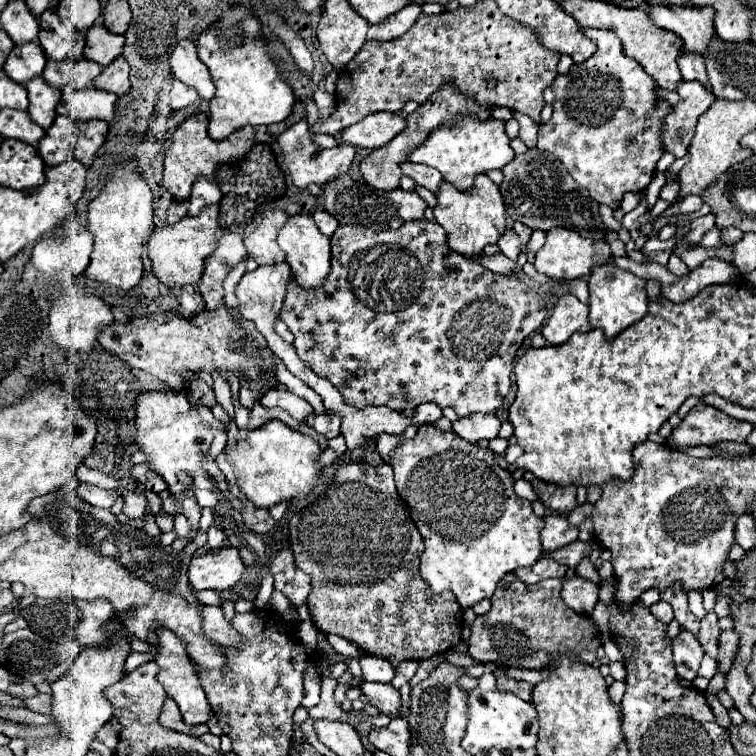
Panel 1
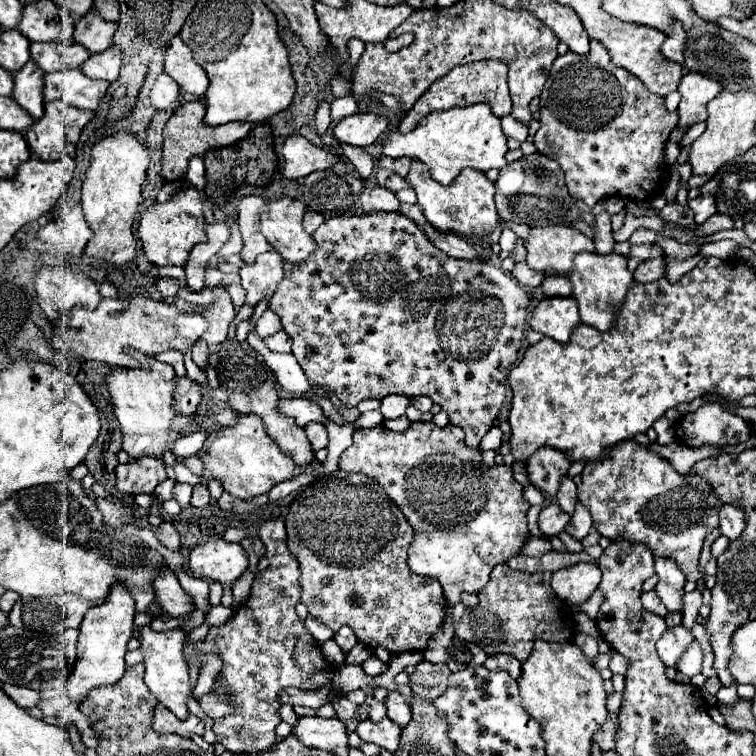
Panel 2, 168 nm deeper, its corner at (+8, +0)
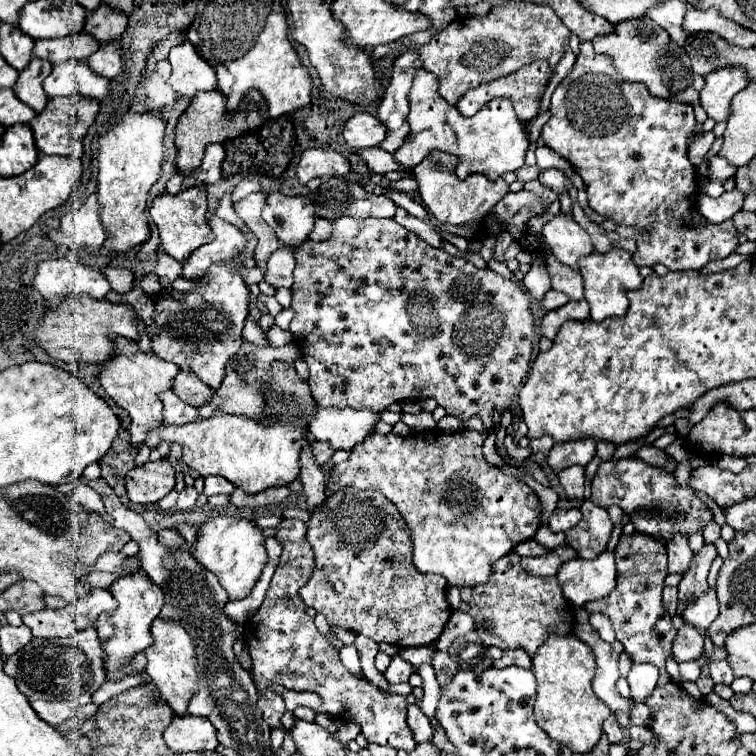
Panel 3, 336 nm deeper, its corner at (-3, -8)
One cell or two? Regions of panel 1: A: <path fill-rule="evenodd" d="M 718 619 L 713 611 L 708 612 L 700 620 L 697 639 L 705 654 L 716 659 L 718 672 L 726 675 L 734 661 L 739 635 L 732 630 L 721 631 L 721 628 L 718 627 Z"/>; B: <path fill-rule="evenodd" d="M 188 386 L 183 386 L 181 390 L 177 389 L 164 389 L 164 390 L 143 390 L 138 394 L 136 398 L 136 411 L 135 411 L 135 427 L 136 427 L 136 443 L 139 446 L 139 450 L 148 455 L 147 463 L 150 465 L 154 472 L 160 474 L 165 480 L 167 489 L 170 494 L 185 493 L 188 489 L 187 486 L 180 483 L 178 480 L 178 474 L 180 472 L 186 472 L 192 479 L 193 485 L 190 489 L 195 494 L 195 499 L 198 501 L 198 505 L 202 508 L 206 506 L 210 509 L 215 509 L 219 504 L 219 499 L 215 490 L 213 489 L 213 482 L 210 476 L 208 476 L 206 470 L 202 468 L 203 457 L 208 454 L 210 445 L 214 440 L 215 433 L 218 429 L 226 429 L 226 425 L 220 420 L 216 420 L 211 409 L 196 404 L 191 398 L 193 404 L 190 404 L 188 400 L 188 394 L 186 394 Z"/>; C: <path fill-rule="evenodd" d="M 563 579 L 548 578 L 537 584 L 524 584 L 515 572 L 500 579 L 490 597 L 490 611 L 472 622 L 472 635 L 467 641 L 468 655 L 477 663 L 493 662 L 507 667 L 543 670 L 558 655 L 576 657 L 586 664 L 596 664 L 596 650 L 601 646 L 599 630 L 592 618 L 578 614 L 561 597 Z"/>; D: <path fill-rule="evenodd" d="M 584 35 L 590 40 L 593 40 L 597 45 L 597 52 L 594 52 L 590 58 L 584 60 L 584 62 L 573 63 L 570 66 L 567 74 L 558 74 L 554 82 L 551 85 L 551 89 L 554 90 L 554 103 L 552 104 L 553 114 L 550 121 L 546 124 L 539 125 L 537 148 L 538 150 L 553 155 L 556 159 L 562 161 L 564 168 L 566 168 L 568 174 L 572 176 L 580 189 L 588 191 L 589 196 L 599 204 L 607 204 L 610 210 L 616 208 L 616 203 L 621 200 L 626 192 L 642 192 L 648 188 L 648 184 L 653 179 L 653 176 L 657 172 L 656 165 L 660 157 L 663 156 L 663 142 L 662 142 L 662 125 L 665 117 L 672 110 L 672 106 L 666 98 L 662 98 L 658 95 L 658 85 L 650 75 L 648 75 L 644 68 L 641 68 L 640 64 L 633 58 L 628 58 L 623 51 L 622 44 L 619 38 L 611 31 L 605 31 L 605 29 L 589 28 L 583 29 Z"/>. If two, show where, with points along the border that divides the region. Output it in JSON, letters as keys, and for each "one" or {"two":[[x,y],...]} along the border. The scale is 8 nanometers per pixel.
{"A":{"two":[[721,631],[717,635],[718,655],[715,658]]},"B":"one","C":"one","D":"one"}

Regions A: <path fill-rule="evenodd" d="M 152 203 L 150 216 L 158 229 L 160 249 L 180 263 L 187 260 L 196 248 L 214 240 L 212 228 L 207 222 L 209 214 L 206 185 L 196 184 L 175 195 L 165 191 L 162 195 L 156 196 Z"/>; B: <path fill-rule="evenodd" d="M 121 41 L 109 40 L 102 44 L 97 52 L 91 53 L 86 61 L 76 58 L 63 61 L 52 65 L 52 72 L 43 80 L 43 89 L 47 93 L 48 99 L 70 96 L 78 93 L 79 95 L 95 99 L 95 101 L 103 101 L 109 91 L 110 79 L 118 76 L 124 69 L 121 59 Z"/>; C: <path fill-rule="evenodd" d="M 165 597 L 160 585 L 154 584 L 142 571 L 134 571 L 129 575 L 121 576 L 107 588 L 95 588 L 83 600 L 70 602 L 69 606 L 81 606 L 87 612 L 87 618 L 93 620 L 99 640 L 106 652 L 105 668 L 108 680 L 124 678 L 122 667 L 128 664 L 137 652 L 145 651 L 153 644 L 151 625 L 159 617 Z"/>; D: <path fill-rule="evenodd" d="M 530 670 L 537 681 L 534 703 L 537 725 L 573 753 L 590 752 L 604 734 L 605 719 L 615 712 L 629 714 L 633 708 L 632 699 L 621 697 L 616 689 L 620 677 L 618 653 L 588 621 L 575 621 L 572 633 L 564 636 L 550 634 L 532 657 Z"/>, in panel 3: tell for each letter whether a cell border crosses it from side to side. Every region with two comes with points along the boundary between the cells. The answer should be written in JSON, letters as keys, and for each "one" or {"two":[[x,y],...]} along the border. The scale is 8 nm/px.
{"A":"one","B":{"two":[[86,61],[97,74],[106,76],[109,79]]},"C":{"two":[[109,590],[116,601],[116,606],[113,611],[103,612],[95,623]]},"D":{"two":[[571,633],[574,633],[591,648],[596,666],[591,687],[594,693],[612,712]]}}

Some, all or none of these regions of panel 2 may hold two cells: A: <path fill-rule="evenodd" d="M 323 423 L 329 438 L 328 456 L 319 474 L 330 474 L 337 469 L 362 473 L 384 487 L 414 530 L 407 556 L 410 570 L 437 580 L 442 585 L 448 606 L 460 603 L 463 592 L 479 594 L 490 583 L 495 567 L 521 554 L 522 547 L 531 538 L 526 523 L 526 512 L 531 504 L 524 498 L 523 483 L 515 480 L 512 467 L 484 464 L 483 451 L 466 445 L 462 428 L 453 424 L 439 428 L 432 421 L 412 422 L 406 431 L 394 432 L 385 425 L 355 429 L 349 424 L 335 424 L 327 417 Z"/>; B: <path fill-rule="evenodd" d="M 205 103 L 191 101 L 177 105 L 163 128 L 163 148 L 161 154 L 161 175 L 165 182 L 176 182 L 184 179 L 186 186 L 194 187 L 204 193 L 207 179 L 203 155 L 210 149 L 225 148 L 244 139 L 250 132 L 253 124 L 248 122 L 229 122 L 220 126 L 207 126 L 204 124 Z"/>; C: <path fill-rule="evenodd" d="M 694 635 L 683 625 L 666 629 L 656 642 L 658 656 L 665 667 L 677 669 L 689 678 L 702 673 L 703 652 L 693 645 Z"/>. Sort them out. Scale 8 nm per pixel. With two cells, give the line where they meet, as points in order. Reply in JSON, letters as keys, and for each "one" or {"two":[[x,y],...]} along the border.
{"A":{"two":[[355,429],[352,433],[352,442],[339,455],[337,461],[338,468]]},"B":{"two":[[202,157],[194,156],[189,161],[184,179]]},"C":{"two":[[692,644],[679,658],[675,665],[676,668]]}}

